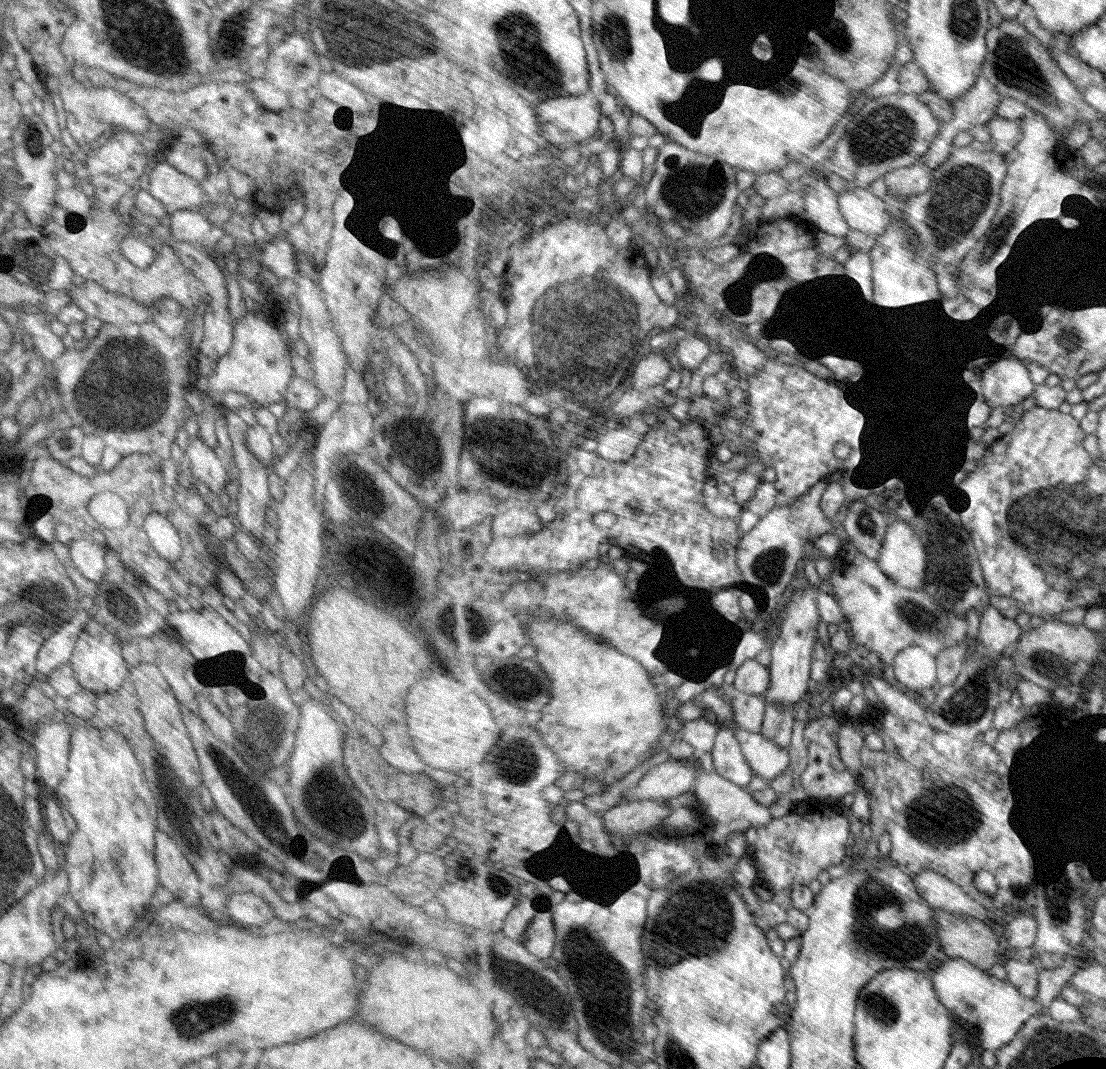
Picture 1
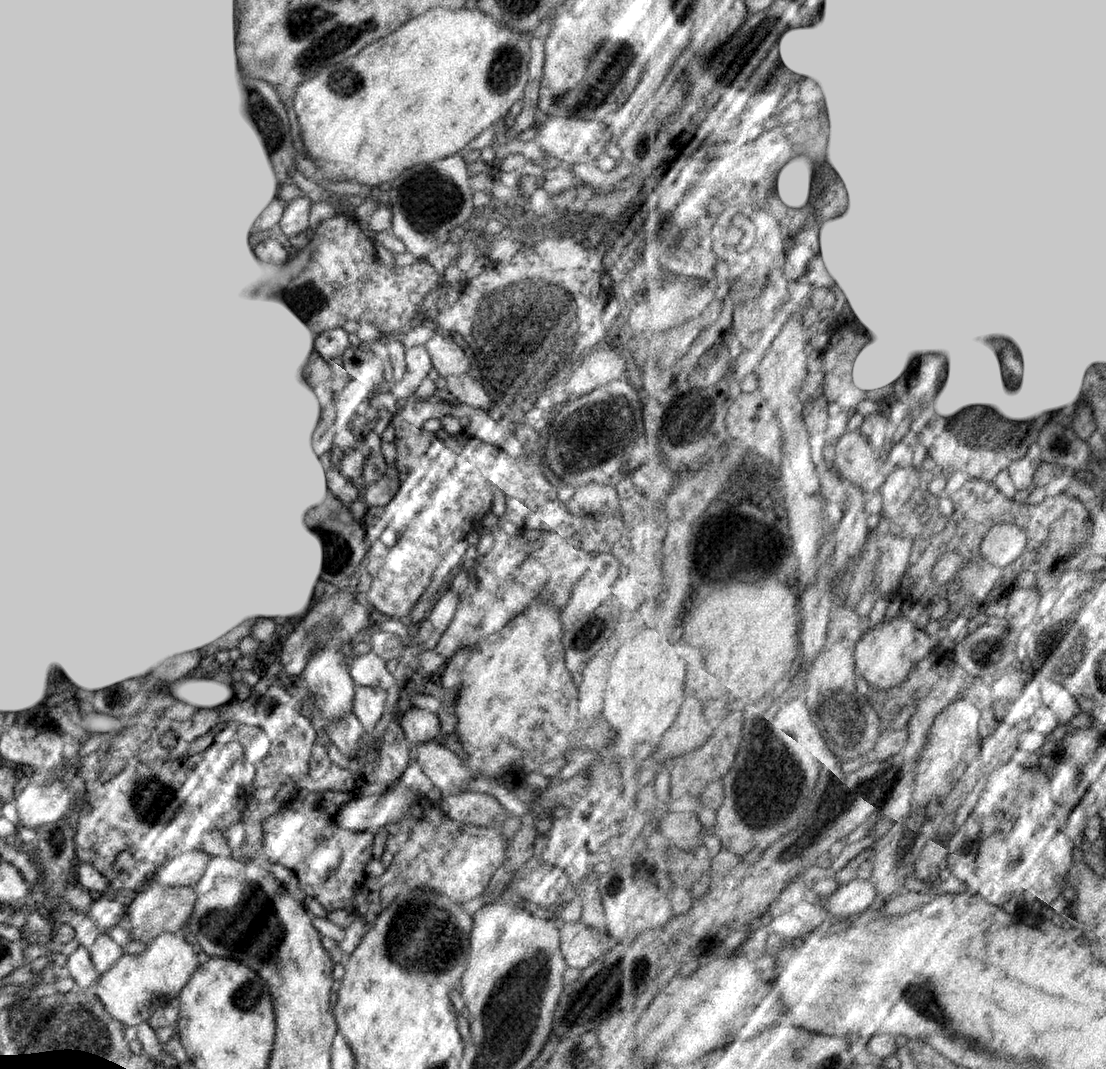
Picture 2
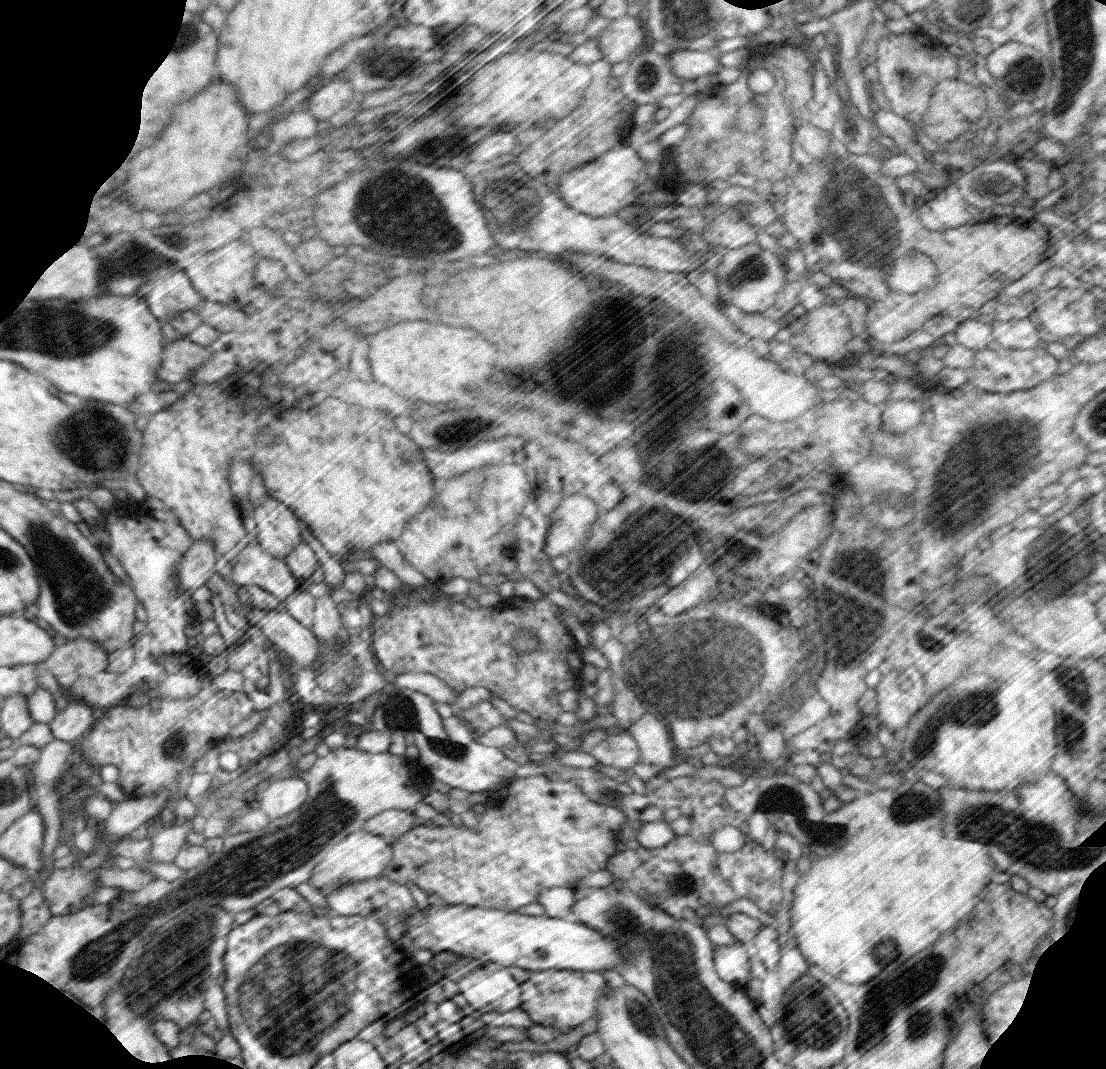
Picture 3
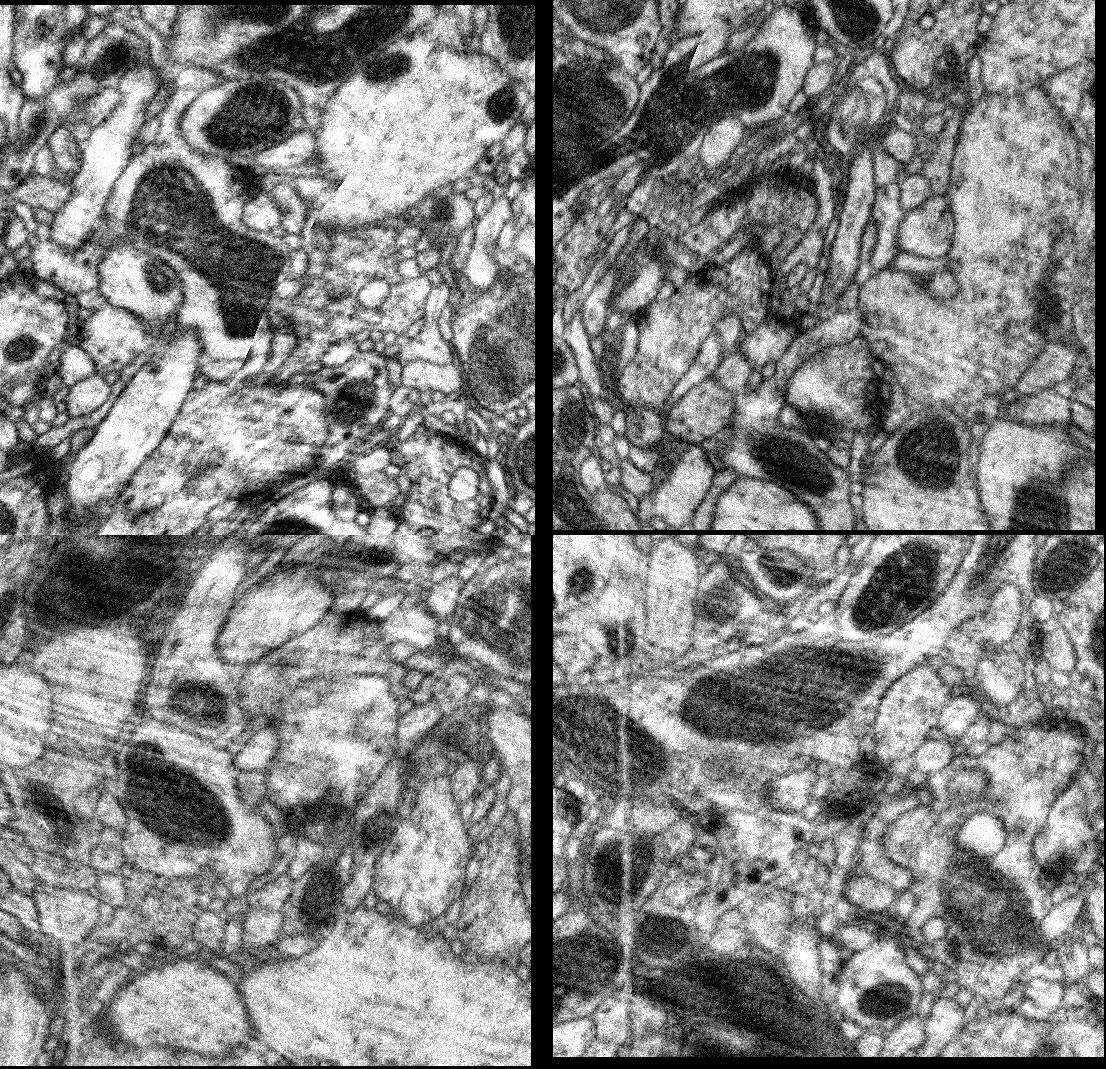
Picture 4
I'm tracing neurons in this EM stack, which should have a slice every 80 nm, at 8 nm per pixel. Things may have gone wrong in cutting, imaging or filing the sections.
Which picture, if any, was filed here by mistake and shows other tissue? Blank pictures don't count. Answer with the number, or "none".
none

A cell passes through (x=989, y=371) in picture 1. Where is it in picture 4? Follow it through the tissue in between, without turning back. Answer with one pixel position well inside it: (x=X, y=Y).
(x=84, y=396)

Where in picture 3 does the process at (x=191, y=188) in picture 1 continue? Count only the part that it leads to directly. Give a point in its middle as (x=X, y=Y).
(x=1020, y=333)

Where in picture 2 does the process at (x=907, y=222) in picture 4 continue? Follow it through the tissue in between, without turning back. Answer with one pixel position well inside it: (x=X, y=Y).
(x=441, y=768)

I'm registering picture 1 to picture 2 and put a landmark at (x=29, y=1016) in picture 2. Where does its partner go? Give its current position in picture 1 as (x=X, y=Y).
(x=1090, y=1043)

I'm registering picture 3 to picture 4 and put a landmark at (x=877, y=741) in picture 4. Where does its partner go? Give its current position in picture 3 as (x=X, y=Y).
(x=970, y=379)

